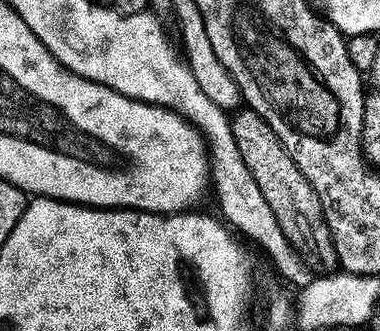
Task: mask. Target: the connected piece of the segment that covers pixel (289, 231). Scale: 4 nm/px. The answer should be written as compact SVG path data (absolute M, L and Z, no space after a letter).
M243 107L230 120L233 139L236 140L241 159L253 175L262 195L265 195L266 202L273 209L285 239L316 274L335 273L339 269L339 260L333 247L329 223L325 219L321 199L317 199L317 191L313 191L309 179L301 175L301 167L293 163L289 151L285 151L281 139L277 139L273 127L269 127L269 123L265 123L265 119L257 115L257 111Z

